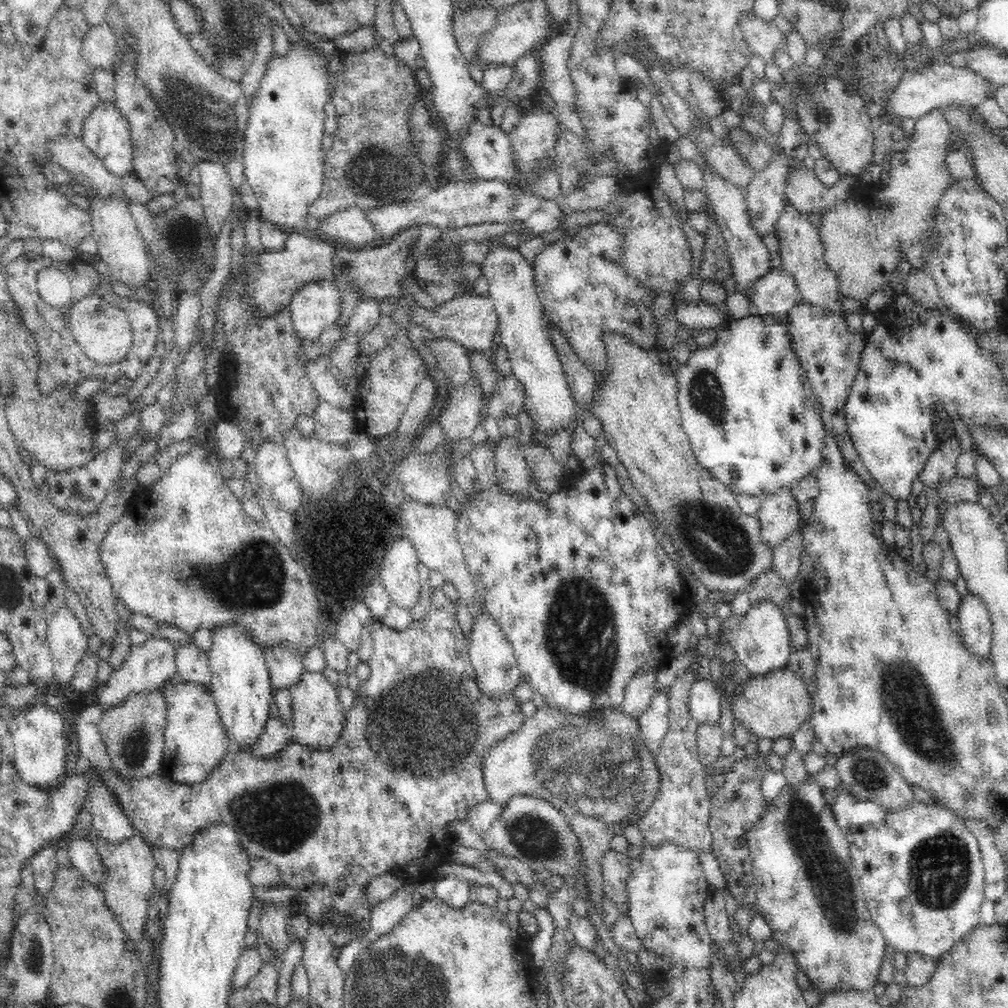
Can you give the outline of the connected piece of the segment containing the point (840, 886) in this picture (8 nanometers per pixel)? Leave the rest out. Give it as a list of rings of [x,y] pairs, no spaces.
[[[814,777],[801,787],[786,785],[780,796],[769,801],[762,818],[746,833],[752,872],[757,886],[756,914],[763,916],[772,929],[772,938],[793,950],[811,988],[820,993],[858,992],[870,994],[886,957],[887,944],[868,910],[860,878],[853,865],[850,843],[836,824],[834,813]]]

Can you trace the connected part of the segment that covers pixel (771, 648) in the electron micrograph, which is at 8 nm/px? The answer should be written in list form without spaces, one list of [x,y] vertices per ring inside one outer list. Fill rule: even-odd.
[[[762,601],[739,617],[740,622],[729,634],[729,644],[740,662],[756,676],[769,675],[771,672],[787,668],[790,655],[795,646],[790,645],[790,632],[786,616],[772,602]]]

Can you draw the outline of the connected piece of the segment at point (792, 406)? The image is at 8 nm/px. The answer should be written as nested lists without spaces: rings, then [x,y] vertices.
[[[750,314],[732,319],[726,328],[718,331],[718,341],[692,351],[686,364],[679,365],[675,373],[677,404],[694,455],[702,467],[710,470],[714,479],[741,496],[762,498],[783,486],[791,486],[815,470],[823,460],[821,404],[788,336],[787,327],[769,316]]]

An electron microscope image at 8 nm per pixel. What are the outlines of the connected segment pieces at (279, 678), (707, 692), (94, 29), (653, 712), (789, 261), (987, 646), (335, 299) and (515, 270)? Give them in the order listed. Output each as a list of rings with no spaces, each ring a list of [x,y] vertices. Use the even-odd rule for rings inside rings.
[[[262,646],[262,652],[273,688],[286,688],[298,684],[302,673],[306,673],[302,655],[293,650],[279,646]]]
[[[708,678],[695,679],[687,702],[691,716],[699,724],[716,724],[720,718],[720,694]]]
[[[110,24],[91,25],[82,48],[82,57],[94,70],[112,71],[112,62],[116,58],[117,48],[118,36]]]
[[[668,689],[656,691],[650,706],[638,717],[641,736],[646,740],[646,747],[652,753],[659,753],[664,734],[668,732]]]
[[[788,204],[788,207],[781,214],[781,218],[778,219],[773,234],[777,239],[778,254],[782,259],[780,269],[793,275],[797,280],[803,302],[818,307],[818,310],[826,311],[827,314],[832,313],[832,315],[846,320],[850,313],[844,312],[842,302],[840,302],[842,298],[846,297],[844,292],[841,292],[841,280],[836,272],[829,269],[819,231],[812,226],[806,215],[802,215]]]
[[[970,594],[962,598],[962,606],[956,617],[959,620],[963,645],[970,654],[985,662],[990,659],[993,639],[993,626],[988,609],[982,600]]]
[[[322,281],[310,283],[293,294],[289,302],[289,309],[293,313],[293,323],[297,333],[302,338],[308,338],[311,342],[320,339],[321,334],[340,318],[342,304],[341,289],[334,281]]]
[[[494,246],[478,267],[480,275],[488,280],[488,297],[497,312],[502,344],[509,354],[511,370],[526,387],[524,409],[539,426],[537,430],[544,434],[550,428],[560,431],[574,427],[578,405],[570,395],[561,359],[549,331],[550,321],[537,295],[533,264],[522,257],[518,248]]]

